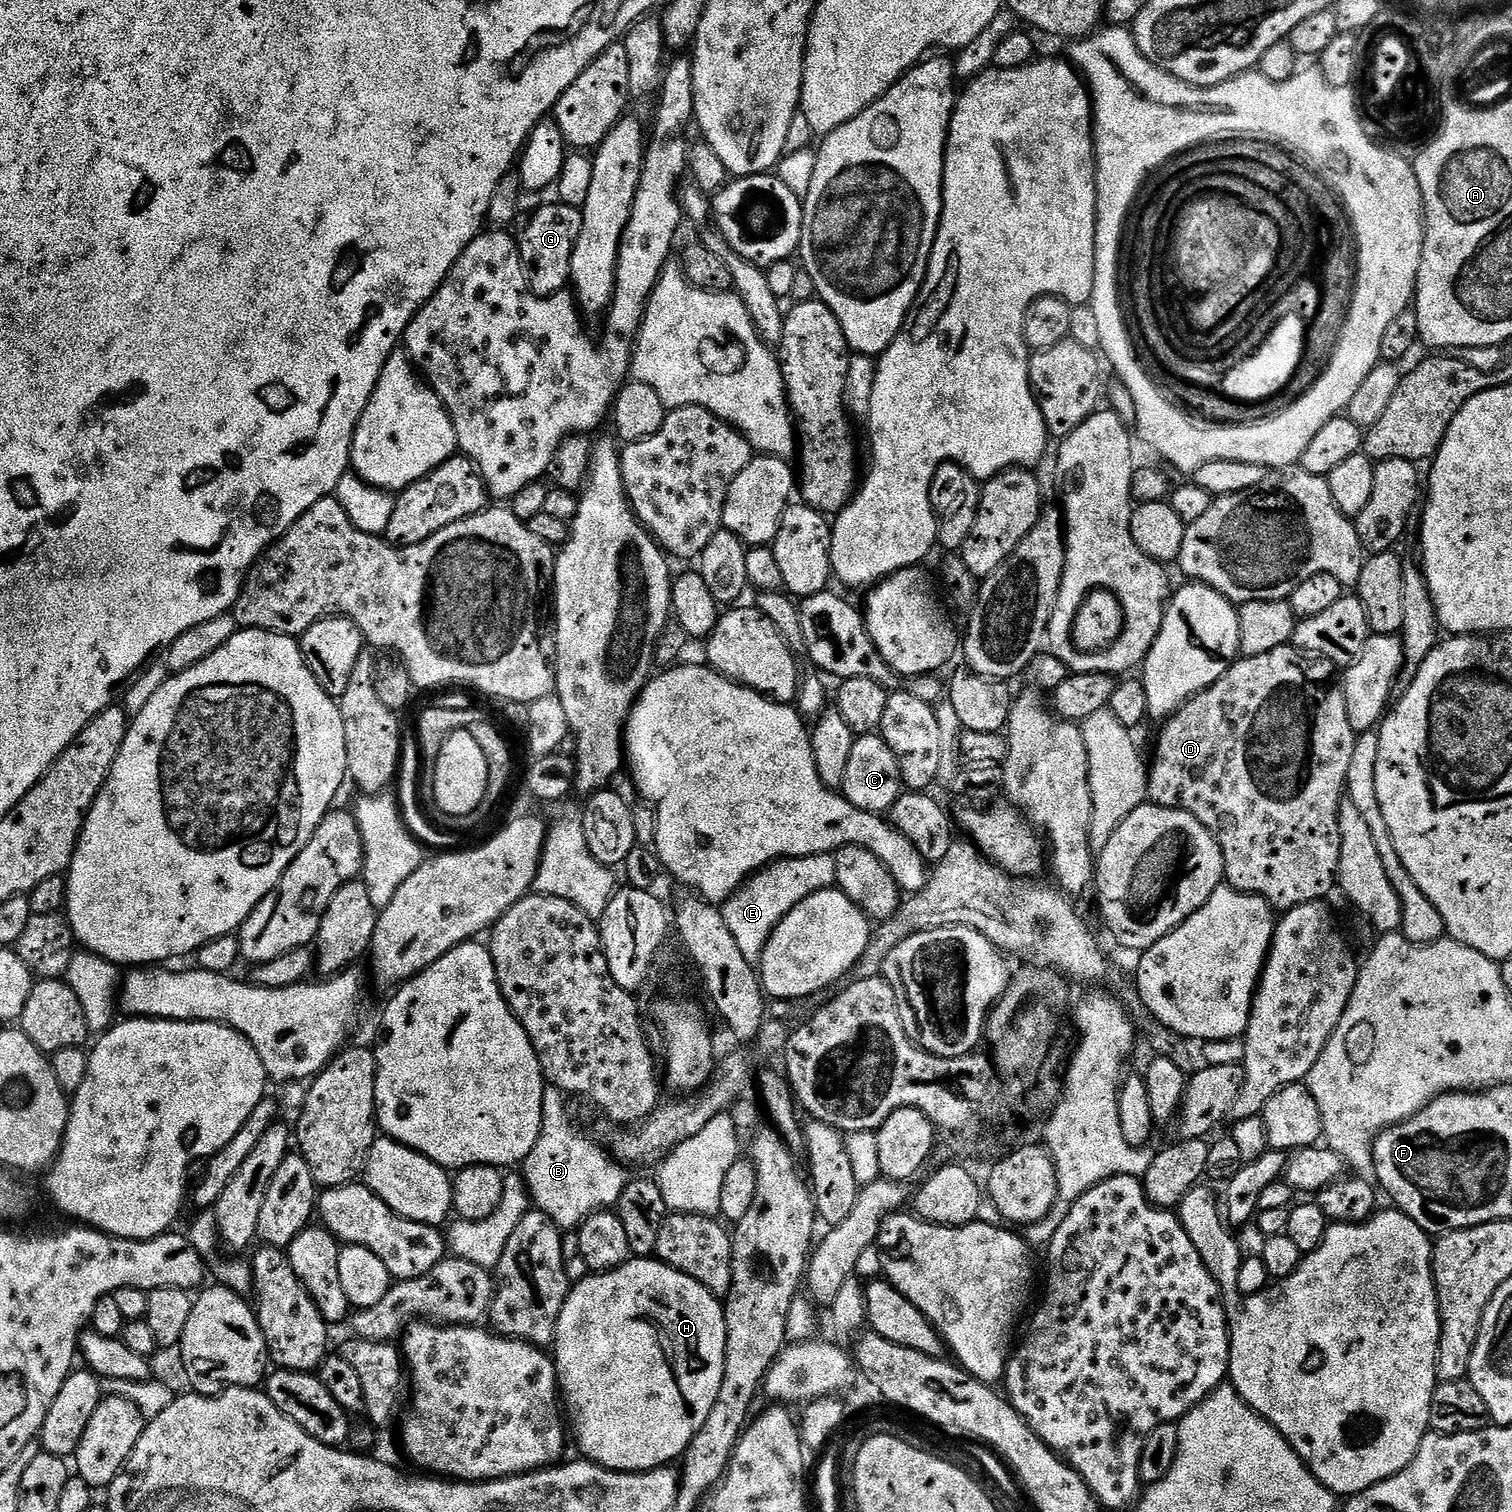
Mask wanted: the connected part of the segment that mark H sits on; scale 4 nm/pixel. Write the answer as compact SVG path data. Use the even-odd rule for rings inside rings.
M631 1257L622 1267L615 1268L614 1271L610 1272L601 1272L601 1273L591 1273L585 1275L584 1280L580 1280L571 1285L571 1288L568 1291L568 1297L566 1302L562 1306L560 1311L560 1317L556 1323L556 1339L554 1341L554 1359L556 1362L556 1374L558 1377L558 1388L561 1393L563 1393L562 1400L566 1405L566 1412L572 1415L572 1424L576 1427L576 1440L580 1443L580 1448L585 1457L591 1463L599 1464L602 1468L608 1468L613 1472L648 1472L652 1471L655 1468L662 1468L668 1465L671 1465L672 1460L676 1460L685 1455L692 1447L692 1440L696 1437L696 1433L700 1431L700 1428L705 1425L708 1420L708 1415L710 1411L714 1408L714 1402L717 1401L718 1392L721 1390L722 1378L725 1376L725 1350L726 1350L726 1322L724 1316L723 1303L719 1300L719 1297L715 1296L706 1286L702 1285L698 1279L684 1273L681 1270L678 1270L671 1265L661 1262L657 1258L653 1257Z

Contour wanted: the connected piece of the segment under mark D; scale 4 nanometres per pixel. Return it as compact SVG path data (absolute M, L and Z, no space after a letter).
M1262 704L1254 710L1252 716L1244 718L1250 720L1175 720L1173 716L1167 717L1166 726L1160 732L1160 745L1156 748L1160 757L1150 764L1147 799L1163 808L1179 808L1182 812L1188 812L1194 818L1198 818L1202 826L1212 831L1212 836L1224 855L1224 878L1227 887L1253 896L1263 896L1276 910L1287 910L1323 901L1324 895L1331 888L1335 889L1338 884L1342 819L1340 799L1344 796L1344 784L1349 776L1344 772L1304 772L1304 764L1300 764L1300 760L1284 760L1284 752L1304 752L1304 744L1308 744L1308 720L1264 720Z

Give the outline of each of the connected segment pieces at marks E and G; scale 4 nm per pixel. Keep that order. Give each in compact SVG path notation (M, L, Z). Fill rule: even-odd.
M832 854L789 856L783 860L774 860L767 868L755 873L745 886L737 888L722 904L726 926L730 926L730 934L734 934L734 942L738 942L742 954L746 954L748 960L759 961L778 922L782 922L782 918L786 918L794 906L815 892L831 889L835 882L836 858Z
M559 202L551 203L542 205L529 218L528 225L525 226L524 233L520 236L518 255L525 277L537 289L564 290L570 284L572 255L574 254L574 246L578 242L578 234L582 230L584 214L579 208L571 208Z

